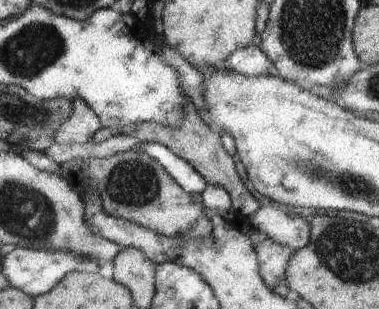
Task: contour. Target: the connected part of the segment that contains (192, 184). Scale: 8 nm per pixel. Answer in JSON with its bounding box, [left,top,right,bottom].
[139,141,206,195]

